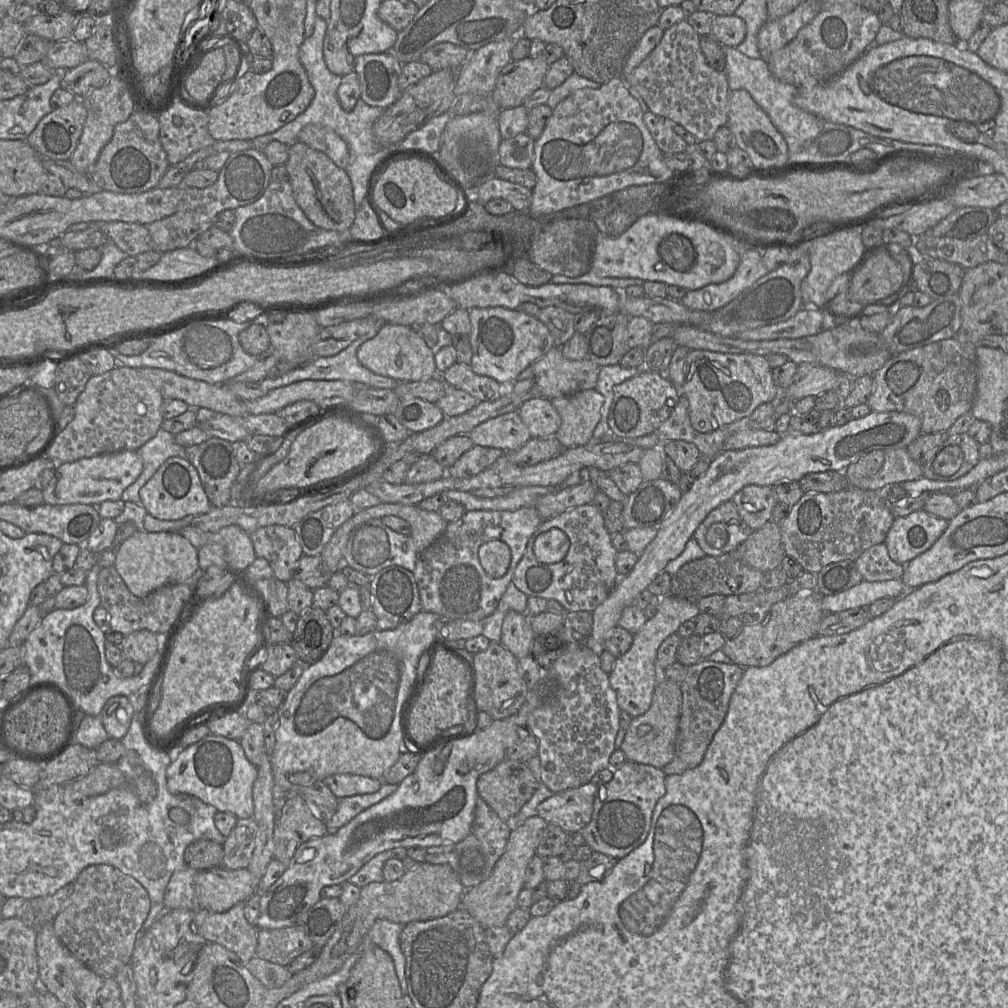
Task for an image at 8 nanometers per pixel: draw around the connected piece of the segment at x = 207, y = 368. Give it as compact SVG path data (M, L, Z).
M258 318L242 323L235 322L233 319L196 322L177 331L150 339L148 348L139 355L127 356L117 350L111 353L124 366L136 369L161 368L210 384L223 384L251 368L257 360L258 355L248 354L238 339L240 332L253 323L259 323Z

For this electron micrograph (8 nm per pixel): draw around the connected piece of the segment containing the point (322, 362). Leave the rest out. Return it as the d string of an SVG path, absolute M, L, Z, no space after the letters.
M379 329L369 331L365 335L353 341L348 347L336 355L315 358L303 366L297 367L283 374L271 374L267 378L260 381L259 384L265 392L304 380L341 380L349 381L355 384L363 384L372 388L386 388L393 390L399 383L403 382L398 382L392 378L373 373L364 367L357 358L358 348L367 340L375 337L378 331Z

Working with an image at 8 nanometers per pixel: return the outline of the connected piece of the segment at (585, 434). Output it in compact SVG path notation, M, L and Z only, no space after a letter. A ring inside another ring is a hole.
M585 390L551 400L561 418L561 426L555 437L564 449L584 446L593 441L593 432L600 421L604 396L597 390Z

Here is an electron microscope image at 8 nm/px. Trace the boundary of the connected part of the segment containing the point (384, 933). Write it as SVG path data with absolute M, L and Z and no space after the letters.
M377 920L366 935L365 940L374 943L392 957L401 993L403 995L408 995L405 978L406 961L400 946L402 927L402 924L391 922L389 920Z

